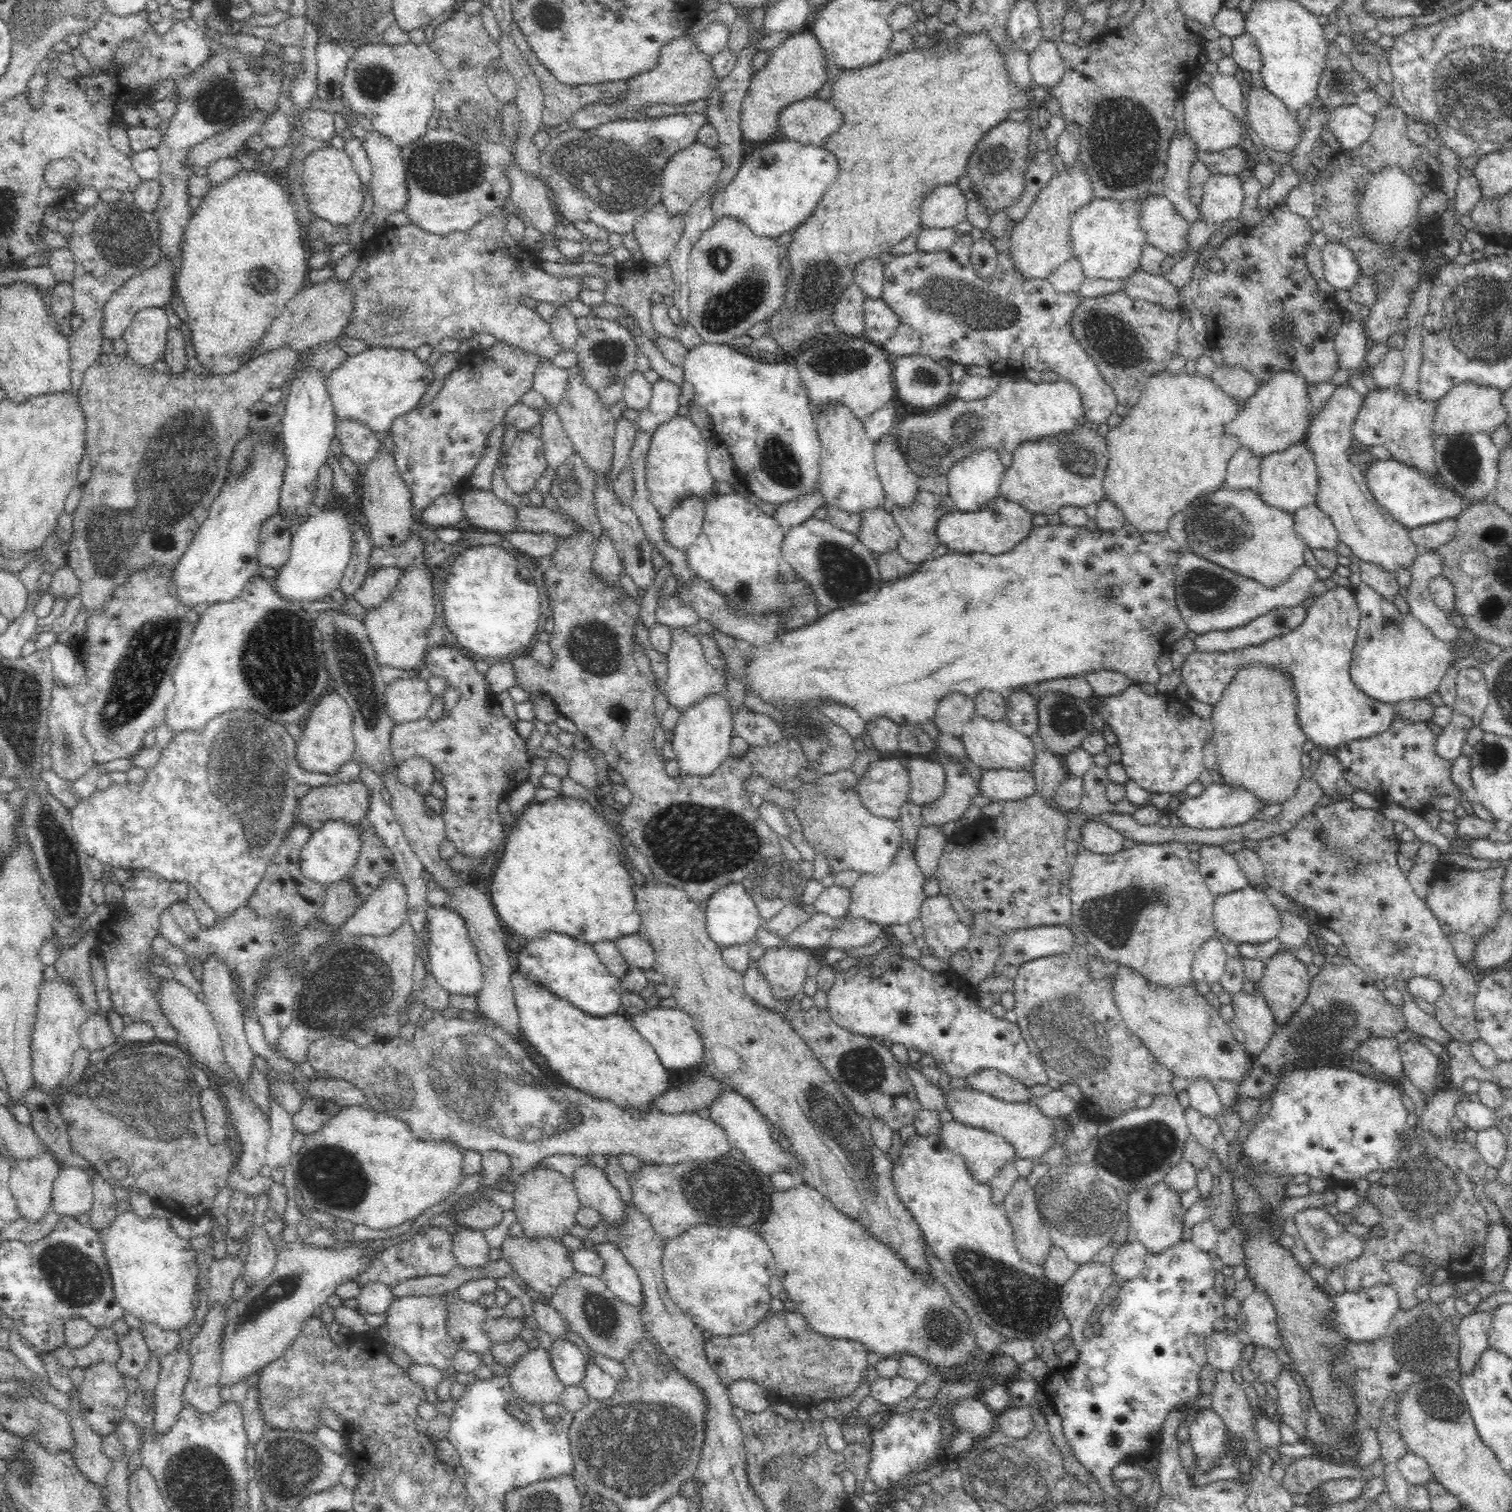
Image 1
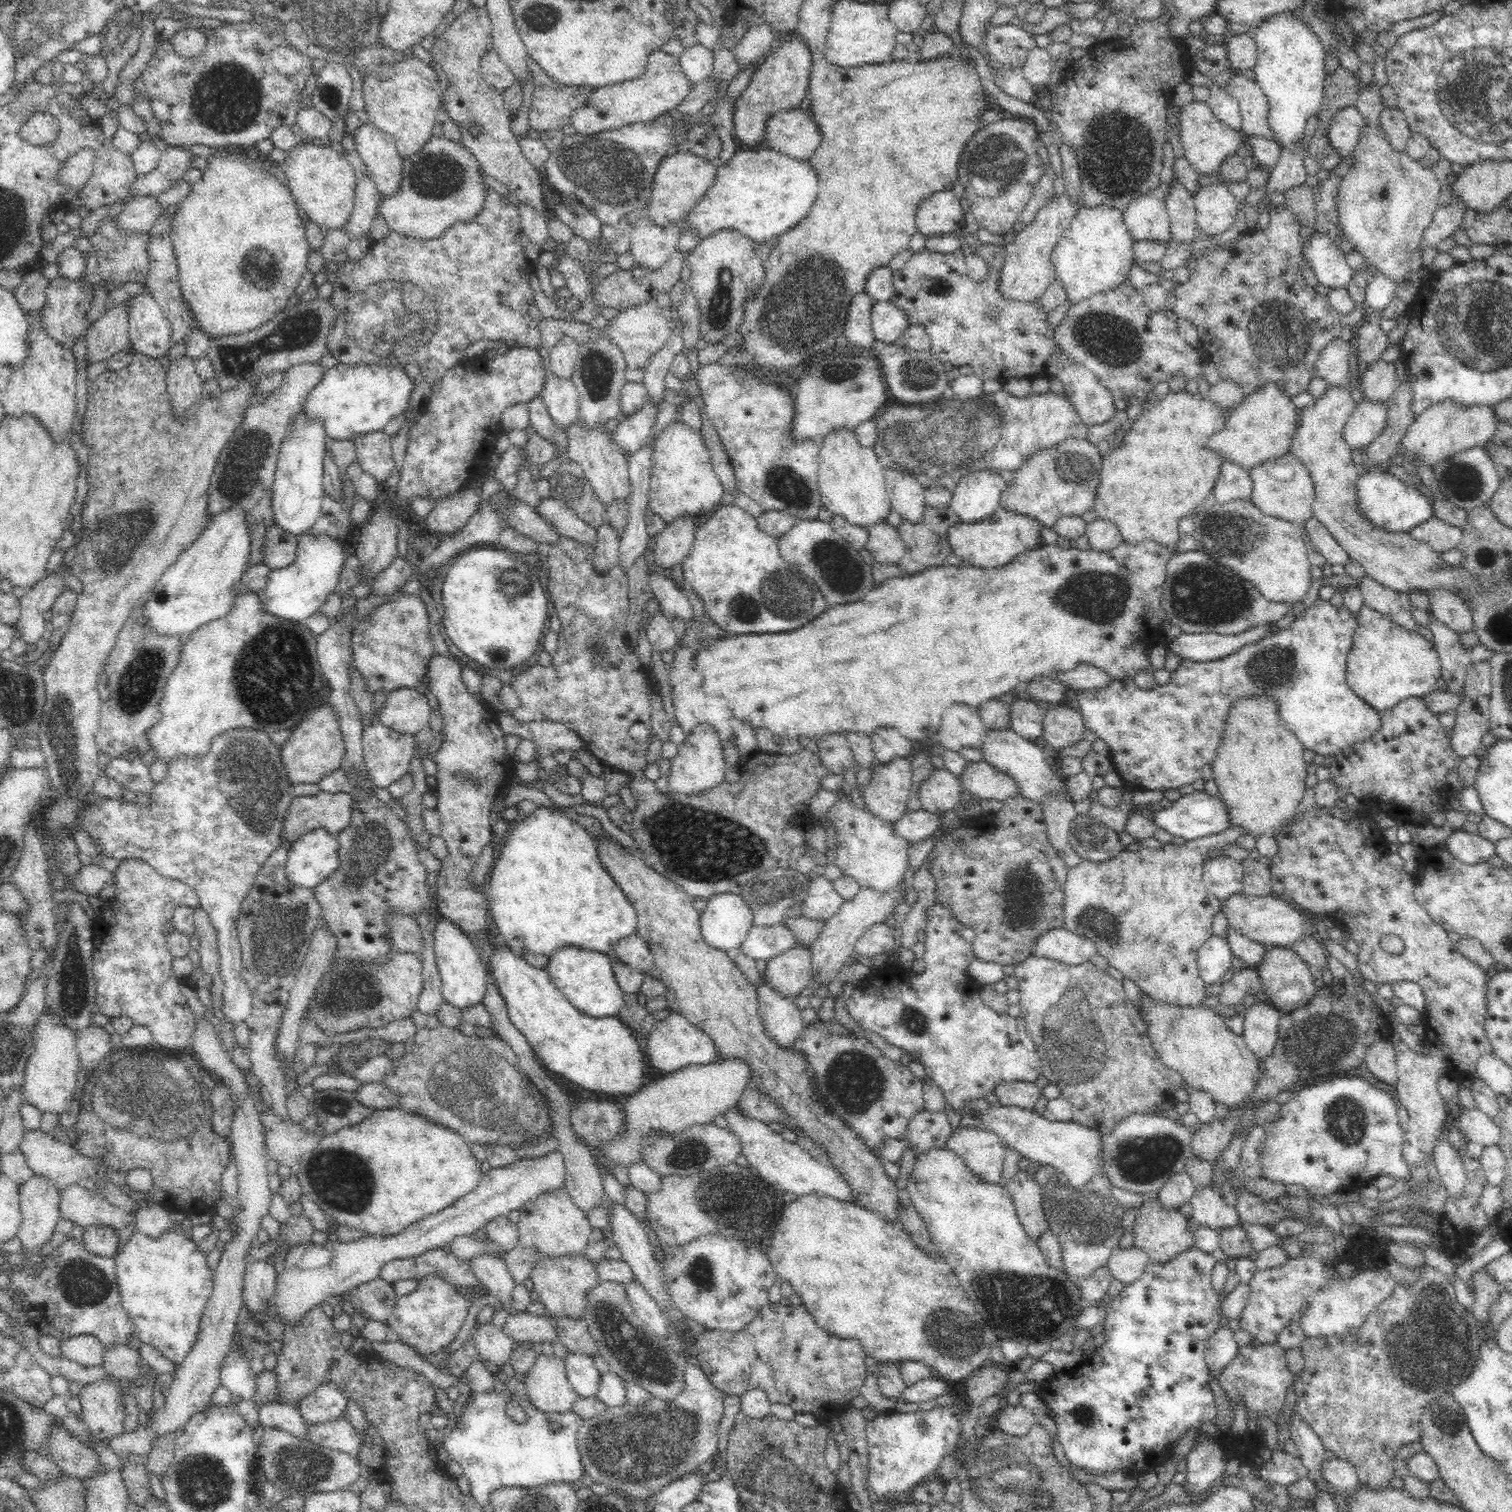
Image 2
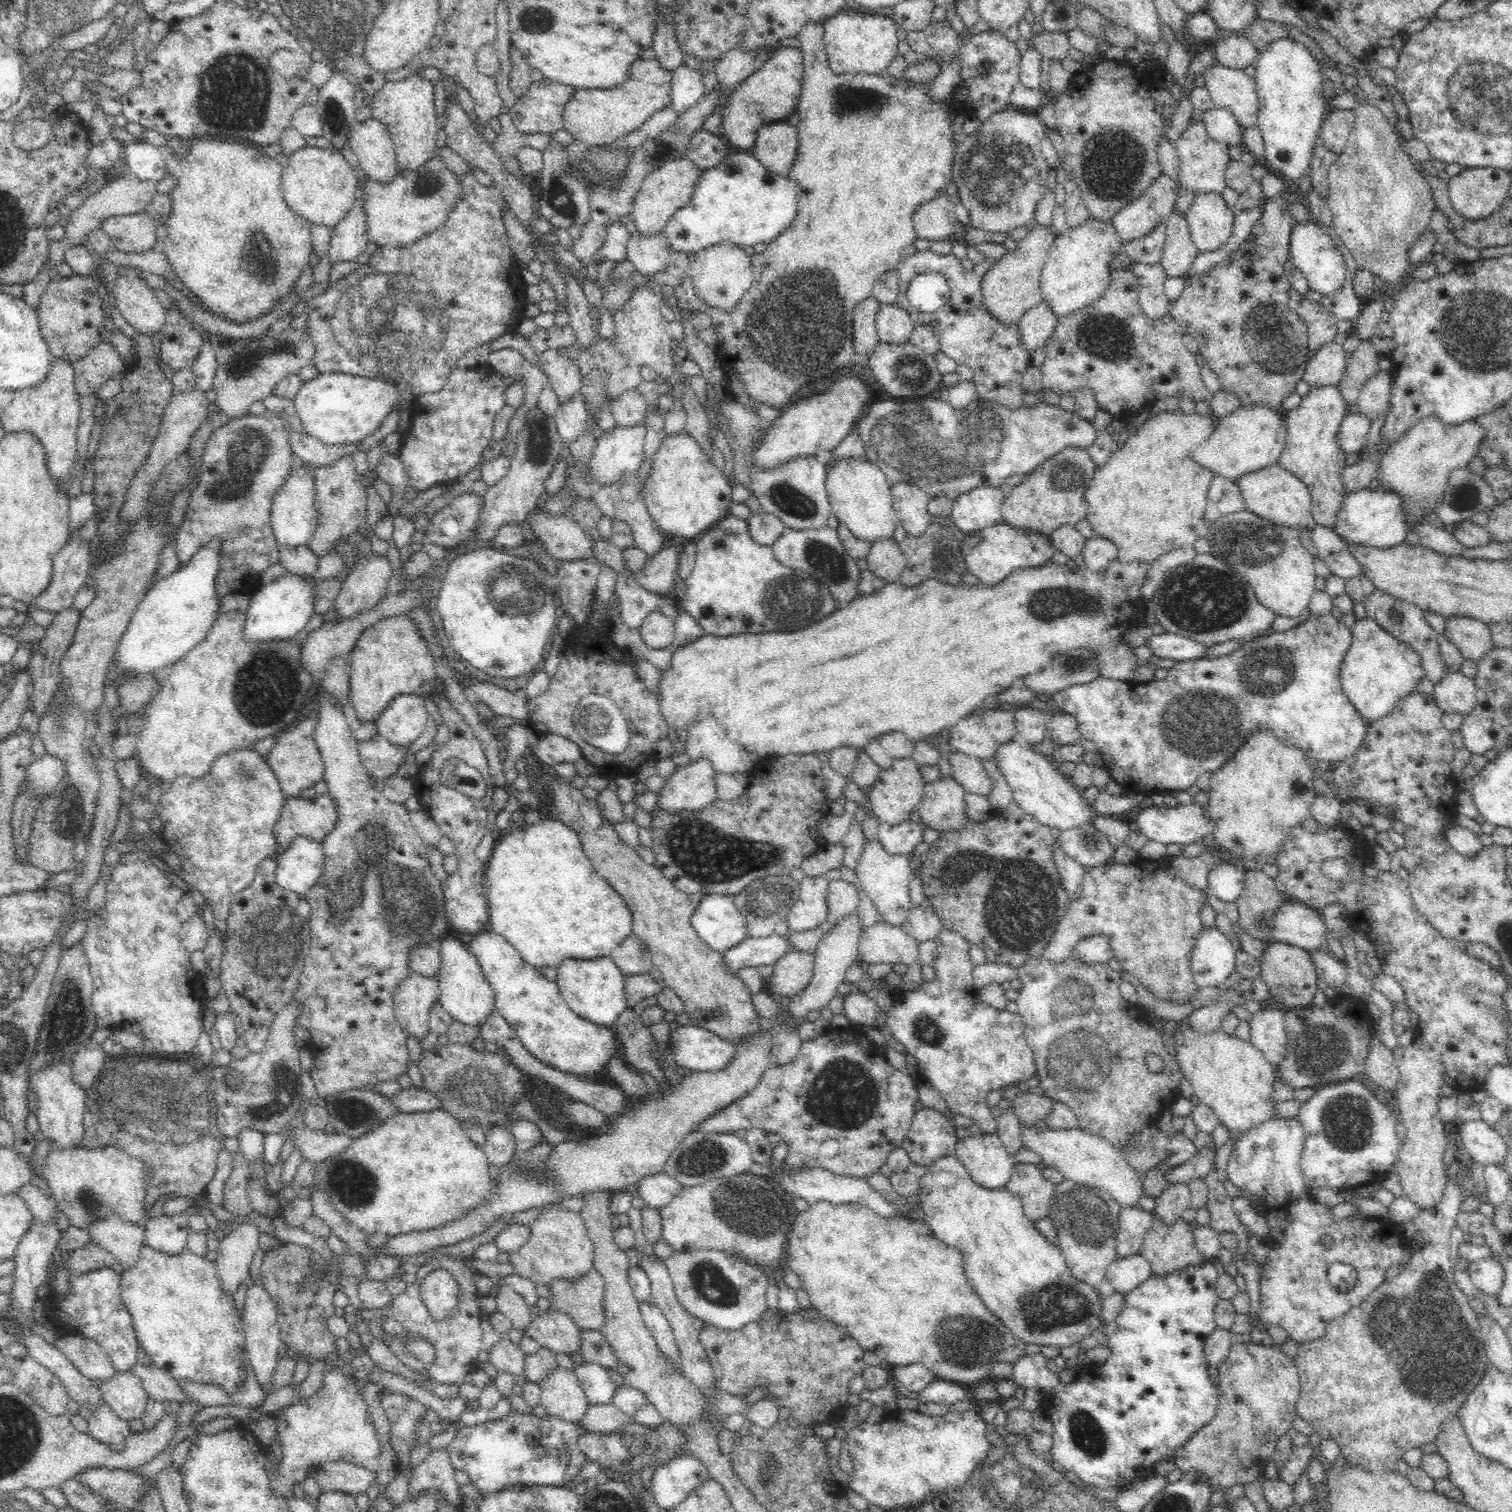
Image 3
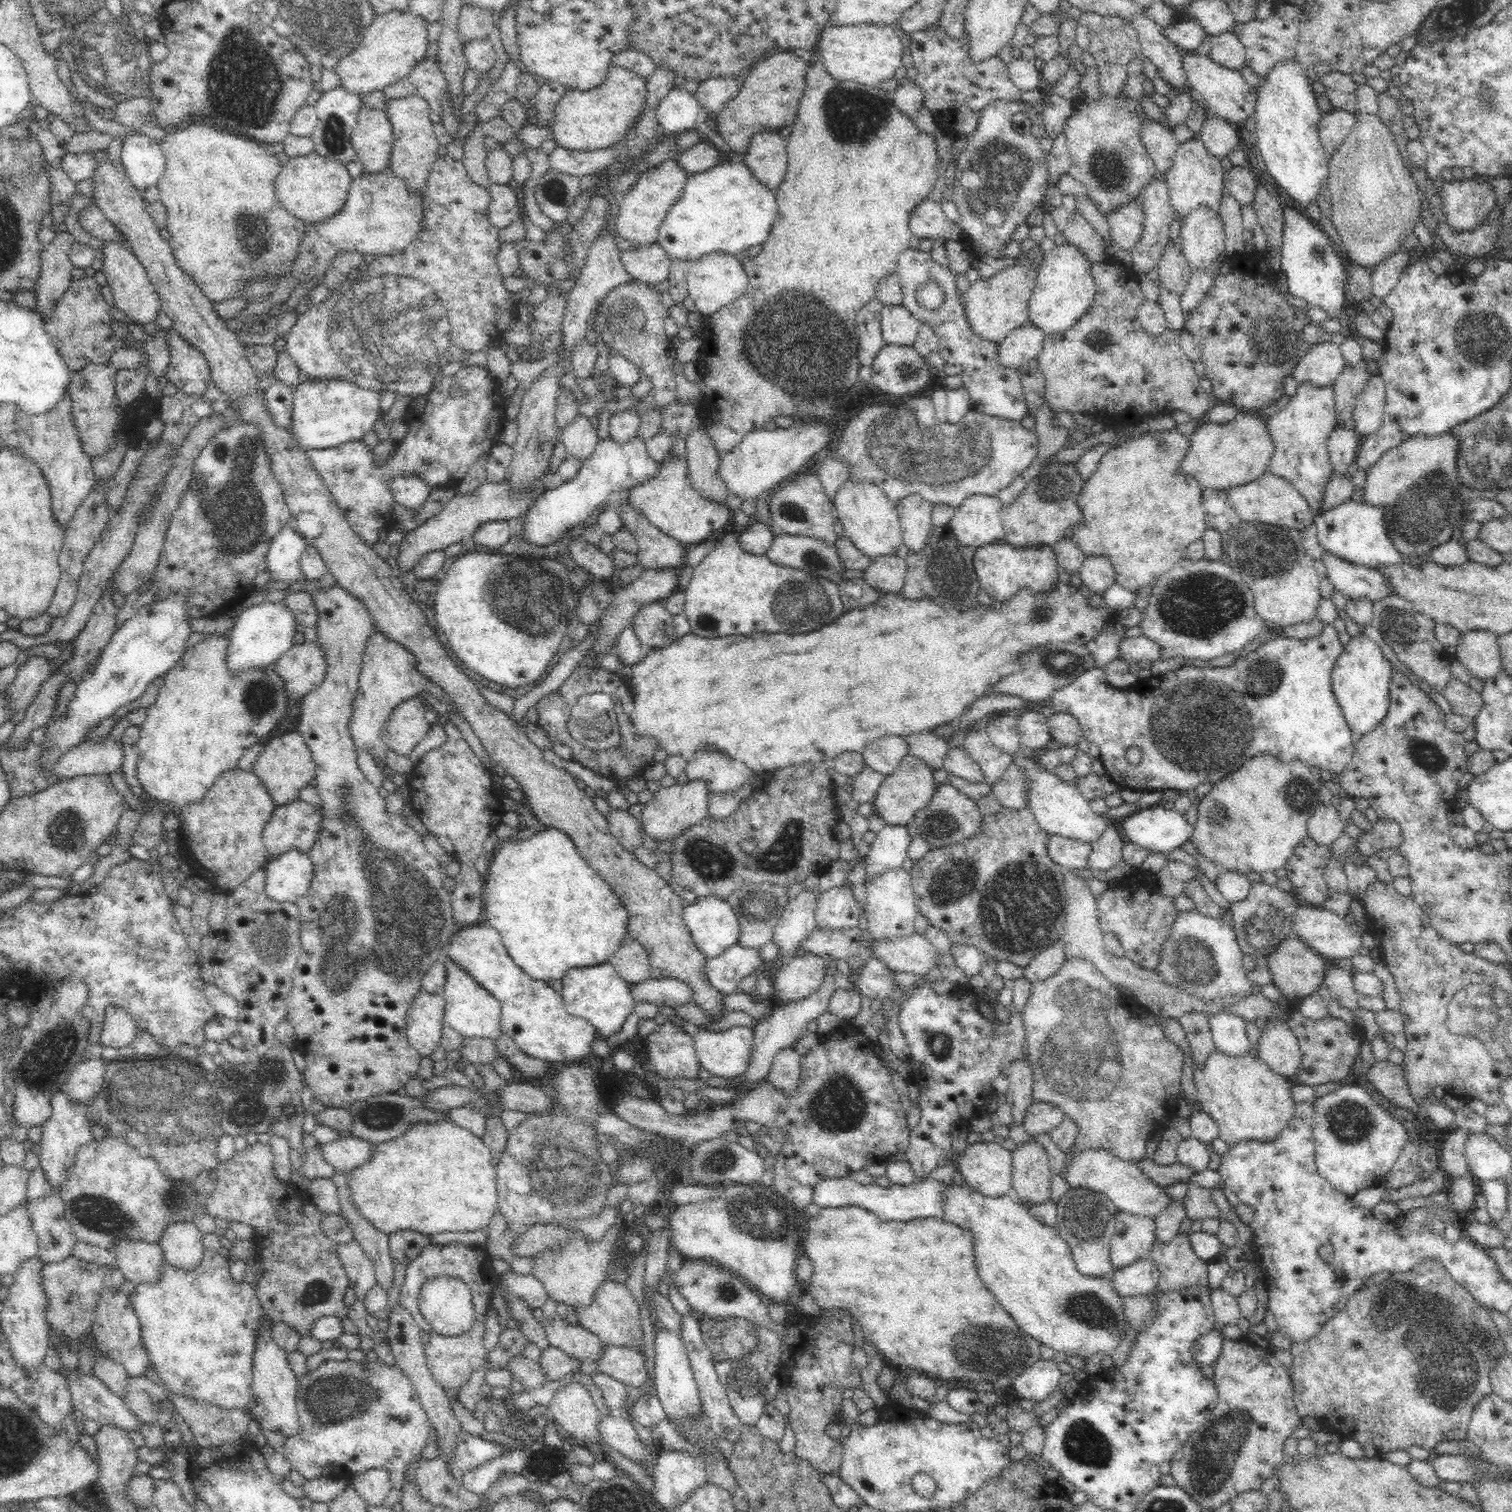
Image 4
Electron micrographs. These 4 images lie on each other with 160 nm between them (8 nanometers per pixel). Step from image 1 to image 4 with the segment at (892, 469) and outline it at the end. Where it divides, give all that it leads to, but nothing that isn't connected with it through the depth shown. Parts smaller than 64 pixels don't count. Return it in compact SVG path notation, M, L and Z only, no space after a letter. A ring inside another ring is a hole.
M920 495L906 496L896 505L903 544L912 553L918 553L924 549L933 526L931 521L932 505L933 503L928 502Z

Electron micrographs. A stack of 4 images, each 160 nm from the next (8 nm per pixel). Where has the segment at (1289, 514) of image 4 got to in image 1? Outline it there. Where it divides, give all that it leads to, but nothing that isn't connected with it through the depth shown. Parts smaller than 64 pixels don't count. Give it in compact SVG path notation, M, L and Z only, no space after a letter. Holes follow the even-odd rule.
M1303 442L1286 448L1286 451L1271 453L1262 460L1257 492L1268 506L1275 506L1292 515L1300 508L1316 504L1318 488L1316 461Z

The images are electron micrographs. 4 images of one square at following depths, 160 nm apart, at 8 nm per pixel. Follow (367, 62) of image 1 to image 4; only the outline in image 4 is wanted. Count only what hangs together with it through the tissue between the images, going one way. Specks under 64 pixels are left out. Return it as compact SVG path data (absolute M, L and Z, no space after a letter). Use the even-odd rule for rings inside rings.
M404 96L386 101L385 107L395 136L388 169L396 178L406 181L410 194L420 192L427 183L439 145L432 128L433 122L429 117L429 104L419 96Z

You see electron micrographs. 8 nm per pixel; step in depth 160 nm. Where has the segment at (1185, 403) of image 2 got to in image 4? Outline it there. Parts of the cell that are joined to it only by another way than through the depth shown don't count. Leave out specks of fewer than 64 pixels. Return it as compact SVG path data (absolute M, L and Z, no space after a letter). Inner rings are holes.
M1176 428L1173 430L1142 433L1140 438L1132 439L1127 443L1123 442L1121 446L1116 446L1116 448L1111 448L1109 452L1106 452L1106 454L1102 456L1098 468L1093 472L1094 474L1092 474L1088 480L1084 481L1084 486L1077 499L1078 508L1082 513L1082 520L1079 520L1073 526L1071 539L1074 541L1076 547L1084 553L1085 558L1104 556L1106 559L1110 559L1110 563L1112 563L1116 574L1115 582L1121 584L1128 590L1136 592L1142 588L1142 586L1146 586L1146 584L1152 586L1158 576L1164 574L1164 572L1168 572L1168 570L1172 569L1180 560L1186 558L1186 552L1190 544L1200 540L1204 531L1207 529L1204 504L1202 501L1203 490L1202 487L1200 487L1200 483L1198 483L1194 477L1181 474L1177 471L1182 460L1184 460L1184 455L1188 452L1188 448L1190 448L1190 436L1180 434Z

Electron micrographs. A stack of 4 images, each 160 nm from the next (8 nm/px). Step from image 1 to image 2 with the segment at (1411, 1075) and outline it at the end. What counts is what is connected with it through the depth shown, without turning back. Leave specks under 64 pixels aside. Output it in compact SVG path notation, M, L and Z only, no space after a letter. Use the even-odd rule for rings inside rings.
M1342 803L1334 808L1320 808L1317 805L1308 809L1302 816L1282 827L1275 834L1278 843L1277 853L1269 858L1271 885L1275 896L1289 900L1297 908L1309 915L1328 916L1335 920L1338 928L1347 932L1351 940L1358 944L1360 953L1356 956L1359 972L1365 980L1377 985L1411 981L1422 987L1425 996L1424 1020L1419 1031L1424 1039L1424 1047L1430 1051L1428 1056L1419 1056L1407 1044L1400 1041L1393 1045L1396 1052L1398 1101L1409 1114L1403 1127L1402 1158L1408 1166L1422 1166L1426 1160L1433 1159L1436 1142L1440 1134L1448 1129L1453 1110L1447 1107L1438 1090L1440 1072L1470 1072L1476 1074L1478 1058L1492 1055L1490 1040L1484 1031L1486 1020L1486 989L1490 972L1471 962L1458 952L1448 934L1434 923L1428 912L1416 901L1410 874L1390 865L1386 856L1388 843L1382 836L1383 829L1374 820L1362 816L1356 808L1347 808ZM1384 935L1396 935L1404 940L1404 952L1399 955L1385 952L1379 945Z

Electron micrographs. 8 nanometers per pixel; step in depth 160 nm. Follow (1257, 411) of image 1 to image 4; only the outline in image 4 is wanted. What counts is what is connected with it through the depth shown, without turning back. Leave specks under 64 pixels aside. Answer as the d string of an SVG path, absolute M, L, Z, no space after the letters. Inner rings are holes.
M1250 411L1240 412L1223 424L1203 421L1190 435L1190 448L1177 471L1194 477L1202 490L1228 490L1257 480L1268 469L1274 456L1274 443L1266 419L1264 415Z

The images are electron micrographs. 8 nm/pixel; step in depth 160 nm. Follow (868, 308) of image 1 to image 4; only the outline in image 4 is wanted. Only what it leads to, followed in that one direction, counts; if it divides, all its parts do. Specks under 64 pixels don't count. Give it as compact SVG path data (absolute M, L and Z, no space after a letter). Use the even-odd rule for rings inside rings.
M883 305L881 331L884 342L913 346L922 322L916 320L904 305Z

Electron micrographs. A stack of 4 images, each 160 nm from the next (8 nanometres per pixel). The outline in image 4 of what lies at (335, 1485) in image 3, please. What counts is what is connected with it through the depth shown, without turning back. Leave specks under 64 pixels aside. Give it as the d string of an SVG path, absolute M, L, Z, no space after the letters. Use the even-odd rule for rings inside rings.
M370 1468L346 1478L348 1486L354 1487L367 1504L382 1507L386 1496L393 1489L390 1475L383 1468Z

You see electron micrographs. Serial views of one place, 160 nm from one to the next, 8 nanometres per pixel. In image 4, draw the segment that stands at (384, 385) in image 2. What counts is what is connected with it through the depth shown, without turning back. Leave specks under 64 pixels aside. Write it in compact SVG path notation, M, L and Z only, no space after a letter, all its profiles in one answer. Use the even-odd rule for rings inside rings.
M336 378L314 379L293 390L292 432L300 449L323 450L361 441L380 419L380 388L363 389Z

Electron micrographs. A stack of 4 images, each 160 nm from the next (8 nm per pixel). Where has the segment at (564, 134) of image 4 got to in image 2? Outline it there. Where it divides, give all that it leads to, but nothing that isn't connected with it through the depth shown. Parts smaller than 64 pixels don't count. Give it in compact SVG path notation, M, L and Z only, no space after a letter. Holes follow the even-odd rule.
M654 49L647 58L646 70L642 76L592 91L587 104L572 112L569 124L574 126L576 133L588 135L630 126L636 122L654 122L661 115L674 110L692 87L679 63L679 57Z

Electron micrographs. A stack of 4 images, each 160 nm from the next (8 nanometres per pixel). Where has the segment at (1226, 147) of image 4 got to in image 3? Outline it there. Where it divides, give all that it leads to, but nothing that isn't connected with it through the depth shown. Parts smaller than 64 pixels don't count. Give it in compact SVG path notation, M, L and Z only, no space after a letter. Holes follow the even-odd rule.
M1229 108L1205 110L1200 115L1205 124L1208 136L1212 140L1225 142L1228 146L1242 145L1243 128Z

